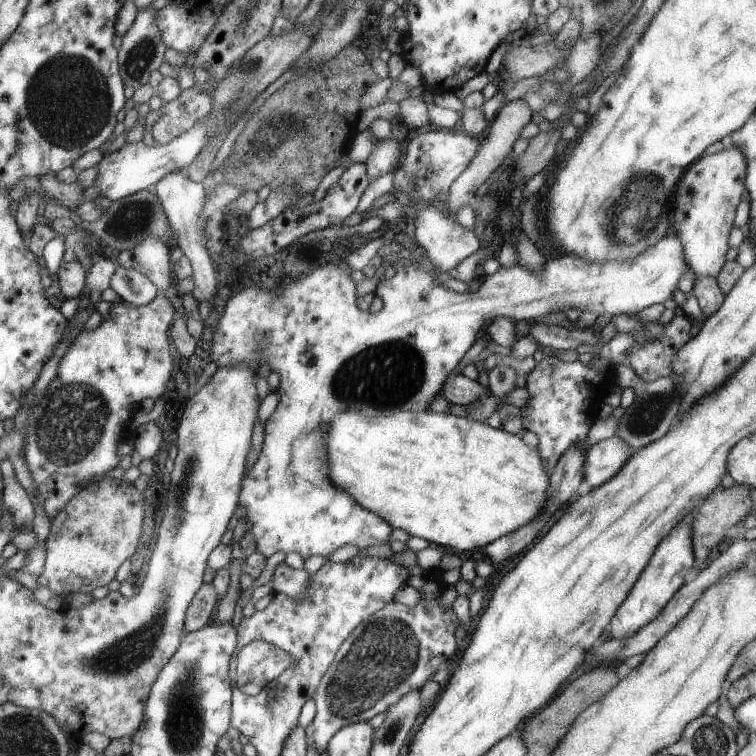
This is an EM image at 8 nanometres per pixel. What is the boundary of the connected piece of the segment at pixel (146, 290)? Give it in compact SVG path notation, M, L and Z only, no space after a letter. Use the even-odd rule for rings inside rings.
M117 266L109 280L109 286L121 301L131 305L142 306L151 302L157 293L157 286L153 285L137 270L124 269Z

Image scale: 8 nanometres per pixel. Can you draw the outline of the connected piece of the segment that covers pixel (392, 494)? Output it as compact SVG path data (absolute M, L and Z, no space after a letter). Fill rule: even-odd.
M429 409L423 412L411 412L411 410L400 410L388 416L363 416L361 412L353 410L341 410L337 412L323 434L325 440L325 452L327 452L327 474L331 484L335 488L347 492L354 502L361 508L367 509L375 516L381 517L390 525L391 529L399 529L409 534L410 537L423 538L431 546L453 552L466 552L467 554L474 549L481 549L487 544L502 538L509 532L514 532L527 524L531 518L535 518L543 504L545 504L545 488L547 486L548 473L543 470L541 458L539 458L536 448L525 446L521 437L515 434L505 432L505 430L496 430L491 428L487 422L471 421L459 416L453 416L450 413L432 412Z

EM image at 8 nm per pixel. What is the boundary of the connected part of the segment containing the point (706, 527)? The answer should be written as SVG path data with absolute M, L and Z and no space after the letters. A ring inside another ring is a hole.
M735 483L729 488L717 486L703 499L703 502L697 507L696 517L691 525L694 560L705 562L709 550L726 538L727 530L733 524L740 523L747 512L755 507L749 497L748 488L746 485L740 485L739 483Z

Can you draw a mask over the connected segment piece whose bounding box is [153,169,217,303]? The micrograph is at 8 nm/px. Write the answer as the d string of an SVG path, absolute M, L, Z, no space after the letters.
M172 170L163 175L157 183L153 184L154 194L160 200L166 219L172 230L172 246L177 246L191 263L192 281L190 282L192 297L195 301L211 300L217 294L217 282L215 281L215 265L208 256L205 248L204 221L210 208L205 198L205 190L201 183L192 181L184 170Z

